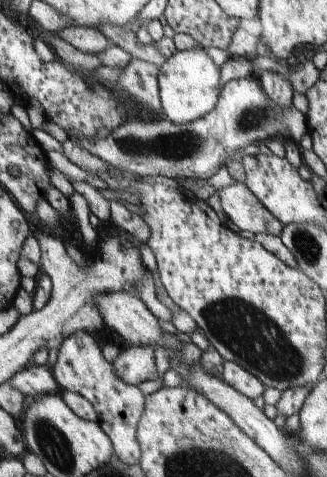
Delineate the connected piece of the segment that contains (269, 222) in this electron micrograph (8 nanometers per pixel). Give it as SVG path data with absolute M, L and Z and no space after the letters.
M237 182L219 190L220 203L229 221L242 231L258 234L275 234L283 232L283 223L252 193L244 182Z

